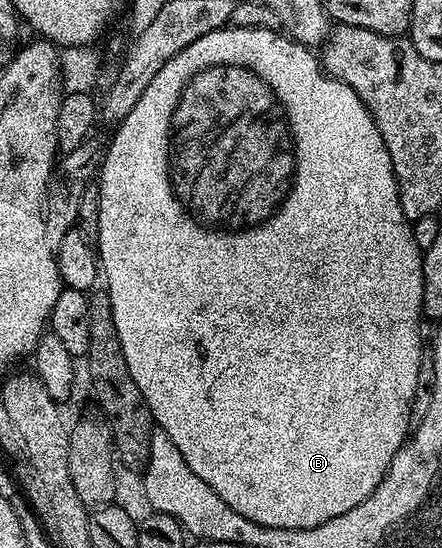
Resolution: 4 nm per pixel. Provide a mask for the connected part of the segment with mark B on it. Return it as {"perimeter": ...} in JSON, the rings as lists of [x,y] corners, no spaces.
{"perimeter":[[[227,24],[218,30],[206,33],[201,39],[194,40],[172,59],[162,65],[154,80],[146,87],[146,92],[138,99],[130,114],[115,127],[116,135],[112,143],[107,144],[103,151],[102,161],[98,166],[100,183],[100,215],[98,216],[98,232],[94,242],[98,247],[98,261],[102,271],[102,282],[110,296],[110,304],[116,311],[114,328],[118,328],[118,340],[122,340],[122,356],[126,356],[126,368],[130,368],[130,376],[134,376],[134,384],[138,384],[138,392],[142,392],[142,400],[152,413],[152,421],[162,433],[170,436],[170,444],[182,452],[182,460],[190,464],[190,472],[202,476],[222,500],[238,516],[246,516],[246,520],[254,520],[254,524],[262,524],[270,528],[286,528],[287,530],[305,530],[326,524],[326,520],[334,520],[334,516],[342,516],[342,512],[350,512],[350,508],[358,508],[366,496],[378,488],[380,481],[386,476],[394,456],[403,448],[410,437],[410,408],[414,400],[414,388],[418,388],[418,368],[420,367],[420,322],[422,323],[422,292],[424,277],[422,251],[412,235],[412,223],[402,212],[402,204],[398,196],[398,184],[394,176],[394,168],[390,164],[390,152],[386,152],[386,144],[382,140],[382,132],[378,132],[378,124],[372,113],[362,104],[362,100],[342,80],[326,73],[321,59],[316,58],[309,47],[295,42],[280,30],[267,30],[257,26],[234,26]]]}

